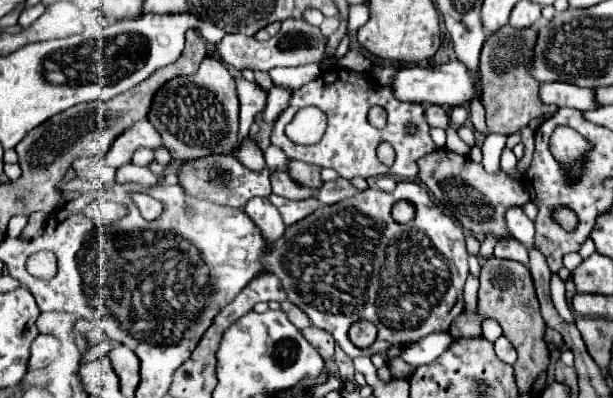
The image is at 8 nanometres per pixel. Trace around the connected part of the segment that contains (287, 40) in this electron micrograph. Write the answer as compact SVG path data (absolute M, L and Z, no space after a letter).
M287 18L281 22L281 32L275 34L267 42L257 42L251 36L243 34L227 34L221 42L215 44L221 60L225 64L235 66L237 70L251 68L257 70L271 70L277 66L303 66L303 64L319 64L327 56L327 38L321 34L317 26L311 26L303 18Z

